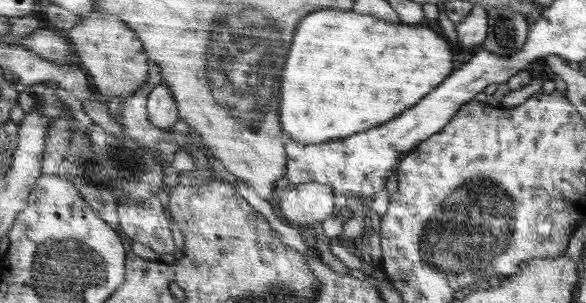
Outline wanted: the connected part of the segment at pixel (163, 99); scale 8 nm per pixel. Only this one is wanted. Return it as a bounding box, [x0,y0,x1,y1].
[145,85,178,129]

